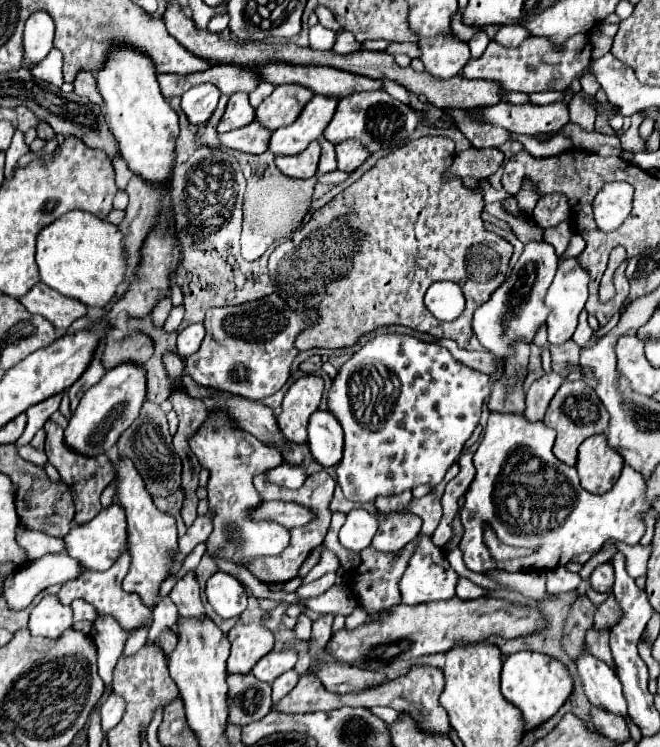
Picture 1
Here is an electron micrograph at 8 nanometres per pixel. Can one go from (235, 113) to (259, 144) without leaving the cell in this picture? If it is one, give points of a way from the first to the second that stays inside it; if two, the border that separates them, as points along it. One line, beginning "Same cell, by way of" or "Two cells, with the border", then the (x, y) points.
Two cells, with the border (218, 133), (227, 133), (228, 131), (239, 129), (240, 127), (249, 125), (250, 123), (252, 123), (252, 121), (255, 120)

